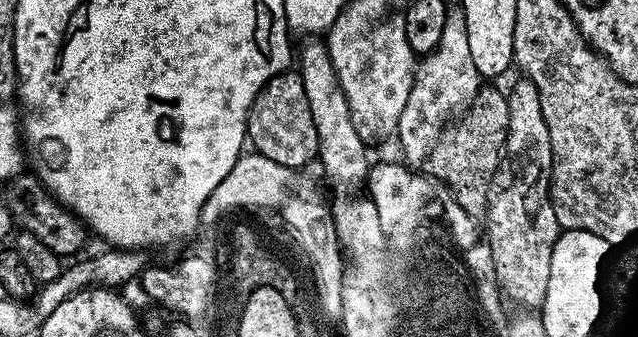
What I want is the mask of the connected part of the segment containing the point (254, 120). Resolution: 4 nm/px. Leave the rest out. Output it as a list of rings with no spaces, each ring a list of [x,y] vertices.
[[[296,70],[278,71],[275,77],[271,77],[271,81],[267,81],[267,85],[263,85],[249,110],[247,139],[251,147],[253,143],[252,150],[256,154],[271,157],[271,161],[284,167],[300,169],[307,166],[312,159],[314,162],[318,158],[319,133],[315,133],[315,117],[311,117],[311,105],[307,105],[307,93],[303,90],[303,81]]]

